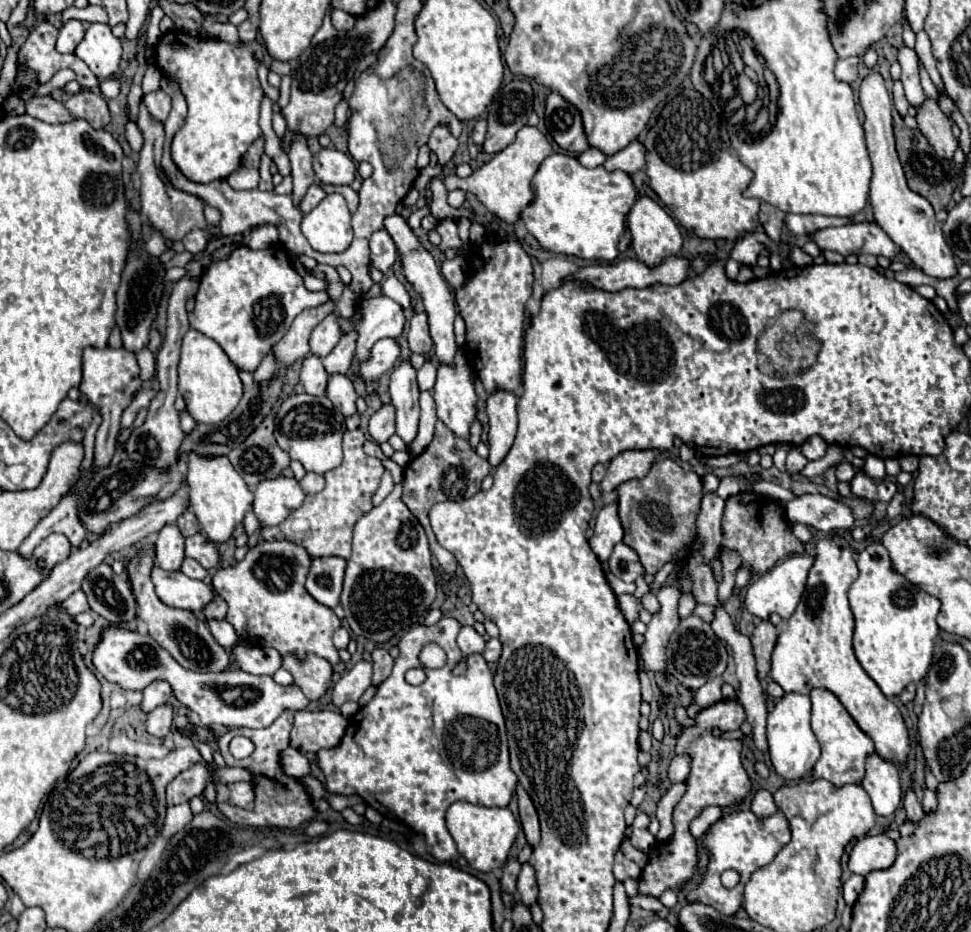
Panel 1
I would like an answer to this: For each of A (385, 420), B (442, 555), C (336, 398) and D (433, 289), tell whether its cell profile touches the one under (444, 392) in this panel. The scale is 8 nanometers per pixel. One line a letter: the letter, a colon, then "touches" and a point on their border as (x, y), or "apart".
A: apart
B: touches (452, 431)
C: apart
D: touches (454, 361)

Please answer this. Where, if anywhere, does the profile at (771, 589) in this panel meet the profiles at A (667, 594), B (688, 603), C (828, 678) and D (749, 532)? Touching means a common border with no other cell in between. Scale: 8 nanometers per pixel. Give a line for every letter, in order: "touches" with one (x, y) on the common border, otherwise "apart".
A: apart
B: apart
C: touches (804, 588)
D: touches (779, 560)

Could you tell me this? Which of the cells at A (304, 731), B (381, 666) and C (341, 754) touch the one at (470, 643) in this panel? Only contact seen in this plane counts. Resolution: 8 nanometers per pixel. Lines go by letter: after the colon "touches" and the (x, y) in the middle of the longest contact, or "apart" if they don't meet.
A: apart
B: apart
C: touches (457, 644)

